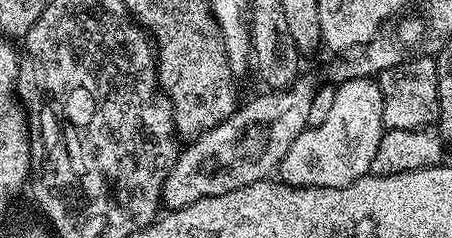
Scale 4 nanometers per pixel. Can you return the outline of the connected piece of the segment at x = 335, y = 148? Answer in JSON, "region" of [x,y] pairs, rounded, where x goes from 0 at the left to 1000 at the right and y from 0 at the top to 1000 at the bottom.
{"region":[[[814,319],[757,340],[739,370],[737,395],[741,433],[732,433],[723,500],[670,546],[626,660],[617,744],[631,773],[653,786],[759,786],[768,769],[785,769],[785,752],[810,739],[823,714],[830,634],[838,634],[843,563],[854,546],[847,517],[847,382],[841,336]]]}

